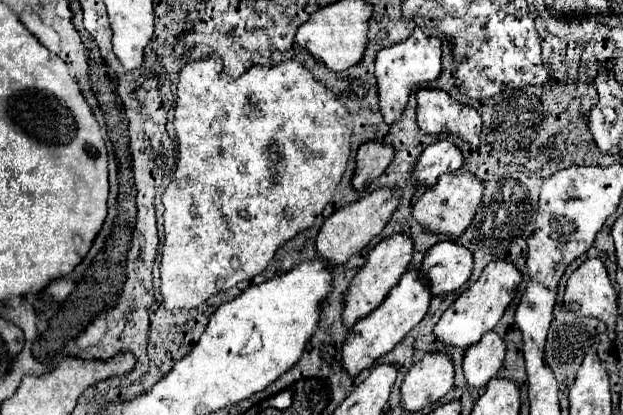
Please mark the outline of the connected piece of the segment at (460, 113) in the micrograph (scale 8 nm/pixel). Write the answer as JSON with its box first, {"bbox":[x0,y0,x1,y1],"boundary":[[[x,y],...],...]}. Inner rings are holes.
{"bbox":[416,88,482,148],"boundary":[[[436,88],[418,90],[416,100],[418,100],[416,122],[424,134],[432,136],[454,134],[466,140],[472,148],[478,146],[482,120],[474,108],[458,104],[444,90]]]}

